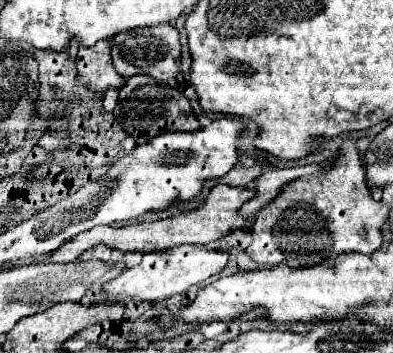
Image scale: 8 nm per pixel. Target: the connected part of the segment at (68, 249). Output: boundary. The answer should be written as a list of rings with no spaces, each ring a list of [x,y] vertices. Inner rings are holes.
[[[216,184],[210,190],[204,206],[198,208],[198,210],[182,212],[178,216],[158,220],[158,222],[132,224],[132,226],[126,226],[126,228],[98,226],[98,228],[92,228],[86,234],[78,234],[78,238],[60,246],[56,252],[46,256],[46,260],[50,260],[50,262],[74,262],[84,250],[88,250],[90,246],[96,246],[96,244],[104,244],[104,246],[110,246],[112,250],[120,250],[120,252],[142,252],[142,254],[154,252],[154,250],[166,250],[166,248],[182,246],[182,244],[212,244],[212,242],[218,242],[220,238],[224,238],[230,230],[248,228],[252,224],[252,218],[240,216],[238,210],[254,194],[256,192],[250,190],[250,188],[234,188],[234,186],[226,186],[226,184]]]

